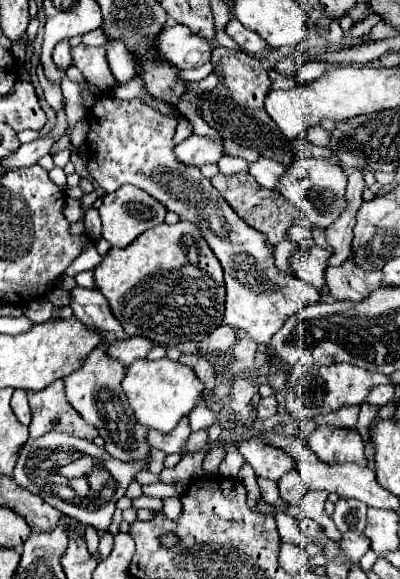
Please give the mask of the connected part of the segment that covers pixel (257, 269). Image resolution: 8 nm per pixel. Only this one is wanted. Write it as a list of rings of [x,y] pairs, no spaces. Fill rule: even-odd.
[[[88,81],[80,83],[80,89],[88,91],[92,95],[92,101],[94,101],[92,107],[86,113],[86,119],[90,123],[90,131],[88,131],[88,137],[86,137],[88,139],[86,145],[90,147],[88,149],[88,163],[86,163],[90,177],[106,193],[114,193],[120,185],[132,183],[138,189],[152,195],[156,201],[160,201],[168,211],[176,213],[180,217],[180,221],[192,221],[202,231],[206,243],[212,247],[214,255],[218,257],[218,261],[224,269],[224,283],[226,283],[224,323],[226,325],[236,327],[236,329],[244,329],[258,345],[268,345],[272,335],[286,323],[288,317],[296,315],[302,307],[316,303],[320,299],[320,293],[312,285],[304,283],[302,279],[296,279],[296,275],[292,275],[292,277],[280,275],[278,269],[274,267],[274,255],[272,255],[272,249],[266,247],[264,235],[258,233],[256,229],[248,227],[232,211],[232,207],[212,187],[212,183],[200,173],[198,167],[188,167],[186,163],[180,163],[174,157],[172,135],[176,131],[176,119],[160,113],[158,109],[150,107],[142,99],[124,101],[124,99],[116,97],[112,91],[100,91],[98,87],[92,87]]]

